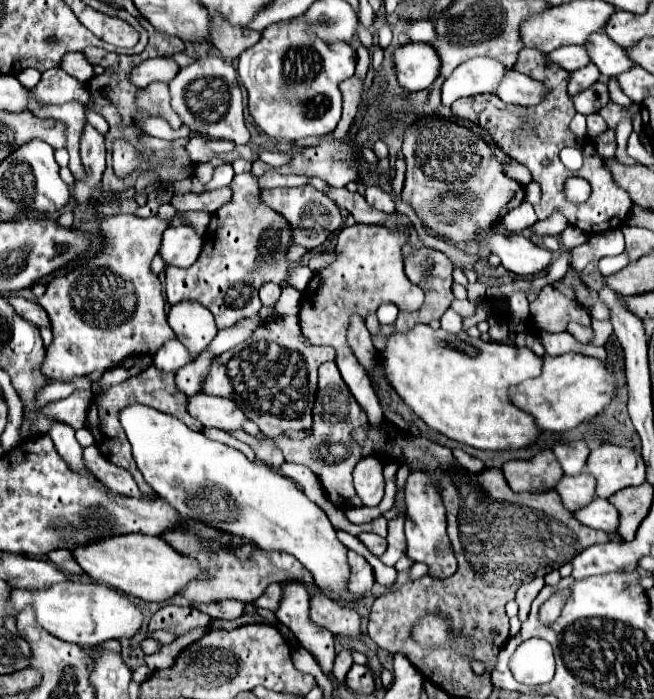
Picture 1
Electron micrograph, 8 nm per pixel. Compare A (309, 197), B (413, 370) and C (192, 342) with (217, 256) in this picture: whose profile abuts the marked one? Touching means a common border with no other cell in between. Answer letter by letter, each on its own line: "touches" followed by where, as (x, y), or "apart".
A: touches (277, 214)
B: apart
C: touches (202, 305)

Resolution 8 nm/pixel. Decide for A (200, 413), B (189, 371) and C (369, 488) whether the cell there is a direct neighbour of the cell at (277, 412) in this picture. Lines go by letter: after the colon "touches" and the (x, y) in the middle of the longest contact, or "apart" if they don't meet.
A: touches (230, 399)
B: touches (208, 373)
C: apart

